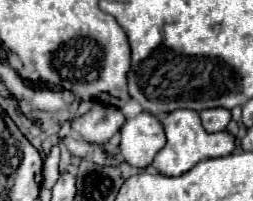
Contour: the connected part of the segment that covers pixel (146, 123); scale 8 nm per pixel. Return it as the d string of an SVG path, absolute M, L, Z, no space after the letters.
M145 112L127 118L119 134L119 152L123 160L135 168L147 168L153 162L153 156L165 146L165 132L161 122Z

